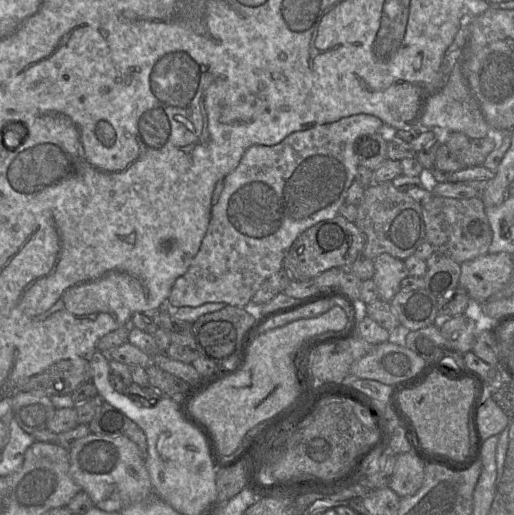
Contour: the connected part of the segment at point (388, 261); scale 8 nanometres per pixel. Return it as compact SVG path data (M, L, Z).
M380 254L374 259L373 281L378 288L379 299L390 302L401 290L401 281L408 277L404 261L390 254Z

